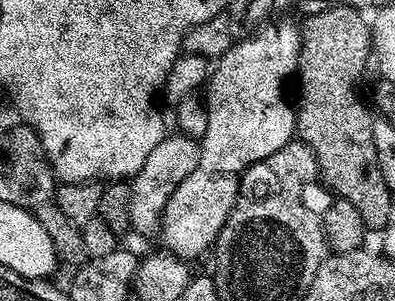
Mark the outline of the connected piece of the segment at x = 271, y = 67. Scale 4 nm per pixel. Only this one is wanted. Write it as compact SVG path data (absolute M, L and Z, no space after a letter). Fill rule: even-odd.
M280 19L277 23L268 21L252 32L246 39L233 42L224 55L215 60L206 80L206 102L208 104L208 124L204 138L199 140L200 156L194 173L179 183L166 201L166 209L160 217L158 236L163 250L169 255L176 255L185 261L192 261L195 255L211 248L216 242L218 233L226 221L226 217L236 204L236 194L240 192L240 177L248 168L258 161L270 157L270 153L278 153L282 145L293 142L296 135L296 112L293 104L284 96L284 86L288 78L297 74L300 66L300 32L288 19Z

